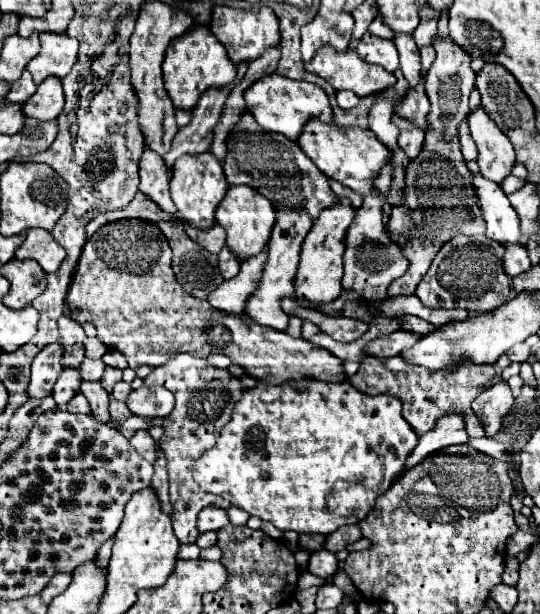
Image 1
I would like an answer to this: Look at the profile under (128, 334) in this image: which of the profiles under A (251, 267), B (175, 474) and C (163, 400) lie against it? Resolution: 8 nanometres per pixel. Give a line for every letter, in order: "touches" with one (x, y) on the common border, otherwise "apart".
A: touches (220, 310)
B: touches (178, 353)
C: apart

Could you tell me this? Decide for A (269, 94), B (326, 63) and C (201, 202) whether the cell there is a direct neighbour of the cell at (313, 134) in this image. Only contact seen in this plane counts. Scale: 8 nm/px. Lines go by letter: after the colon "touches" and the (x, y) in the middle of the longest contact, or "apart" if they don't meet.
A: touches (309, 121)
B: apart
C: apart

